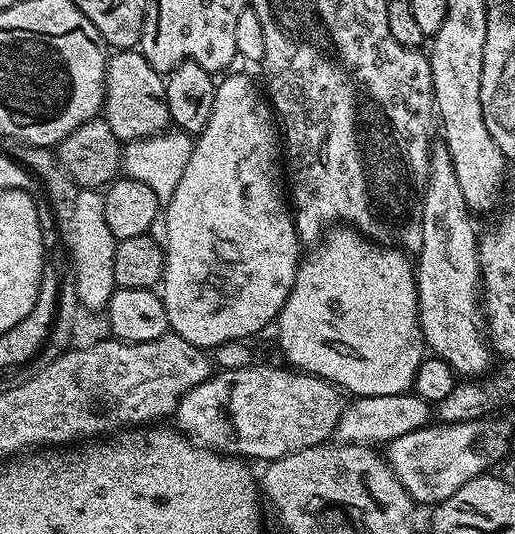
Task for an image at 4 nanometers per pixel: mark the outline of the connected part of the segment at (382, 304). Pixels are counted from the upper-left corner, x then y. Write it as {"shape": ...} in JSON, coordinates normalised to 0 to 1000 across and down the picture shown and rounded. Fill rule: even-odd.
{"shape":[[[649,425],[627,442],[625,449],[608,461],[602,476],[588,479],[579,493],[575,522],[567,534],[567,545],[551,567],[551,575],[540,584],[536,614],[540,614],[540,646],[548,661],[565,676],[561,682],[573,693],[606,699],[612,706],[625,706],[645,721],[654,721],[658,730],[693,743],[753,742],[794,736],[802,730],[808,695],[816,687],[821,669],[829,667],[831,648],[827,633],[819,627],[819,607],[812,596],[812,530],[808,504],[798,483],[779,466],[767,466],[755,459],[738,459],[720,451],[717,444],[705,444],[685,425]]]}

